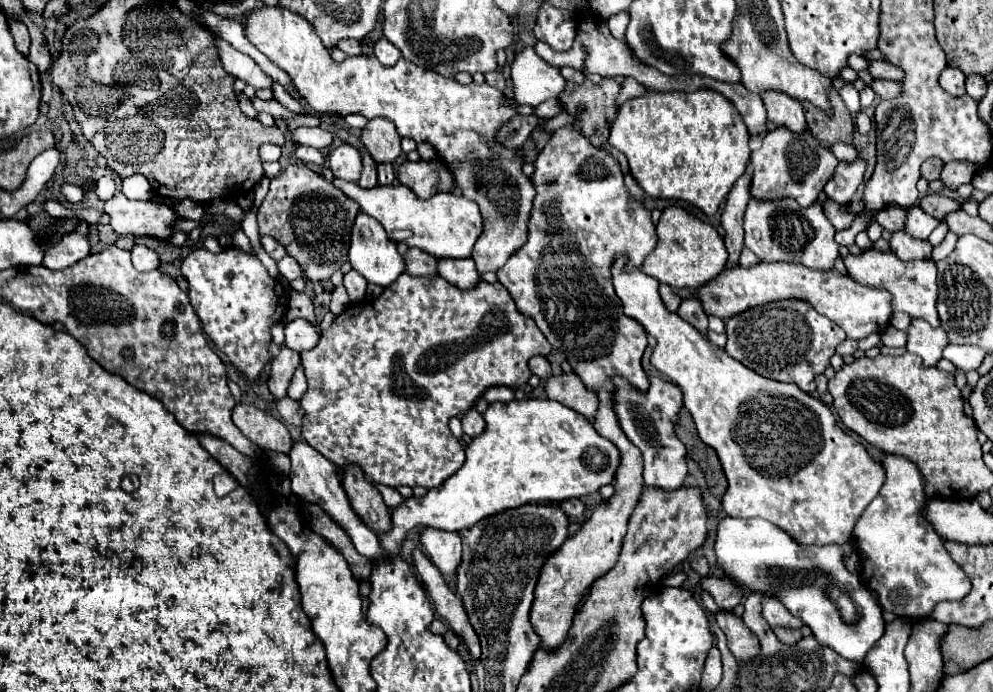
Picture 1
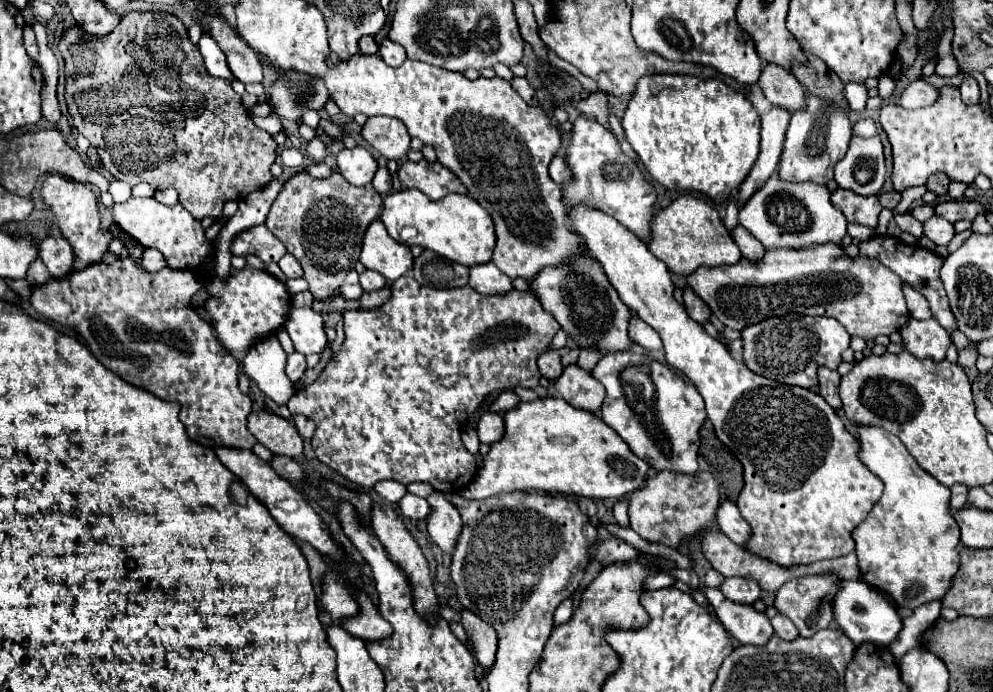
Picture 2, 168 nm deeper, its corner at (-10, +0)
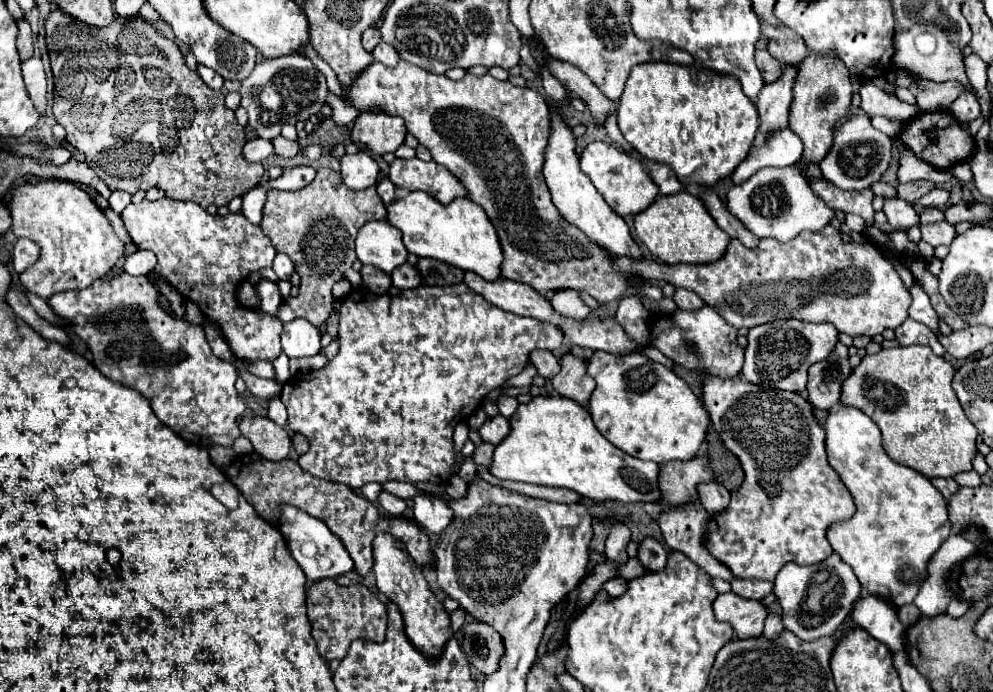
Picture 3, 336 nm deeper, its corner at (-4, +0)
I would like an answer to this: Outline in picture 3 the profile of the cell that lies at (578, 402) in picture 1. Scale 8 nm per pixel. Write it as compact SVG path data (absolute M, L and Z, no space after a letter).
M566 353L560 359L560 365L562 365L560 373L552 377L554 389L562 397L568 397L568 399L572 399L572 401L576 401L580 405L588 405L596 383L586 373L586 361L572 355L572 353Z

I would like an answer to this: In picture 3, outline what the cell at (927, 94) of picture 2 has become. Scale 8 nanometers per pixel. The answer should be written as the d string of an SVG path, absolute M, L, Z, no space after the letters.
M922 81L918 83L918 105L924 113L938 111L942 107L950 107L960 93L964 93L966 87L958 81L946 81L946 83L934 83L934 81Z

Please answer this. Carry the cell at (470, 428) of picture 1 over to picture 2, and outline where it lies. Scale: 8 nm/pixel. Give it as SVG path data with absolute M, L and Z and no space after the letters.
M486 411L482 413L480 421L478 421L478 437L482 443L490 445L494 441L498 441L504 435L504 419L498 413Z

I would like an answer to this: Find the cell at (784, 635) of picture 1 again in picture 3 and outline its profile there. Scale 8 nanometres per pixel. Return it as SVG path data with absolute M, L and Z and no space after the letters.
M770 613L770 615L766 617L766 625L764 625L764 633L762 633L762 635L764 635L766 639L776 639L782 631L784 631L784 625L782 625L780 615Z

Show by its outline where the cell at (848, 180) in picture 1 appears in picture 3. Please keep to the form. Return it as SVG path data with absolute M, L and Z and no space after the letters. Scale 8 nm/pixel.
M866 115L848 117L834 129L834 145L822 159L822 175L840 189L866 189L880 181L892 159L892 141L882 131L874 129Z

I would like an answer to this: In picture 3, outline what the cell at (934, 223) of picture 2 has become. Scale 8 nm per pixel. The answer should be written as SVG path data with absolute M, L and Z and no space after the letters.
M948 221L932 223L932 225L922 225L922 239L924 239L926 243L930 243L932 247L950 245L954 237L956 237L954 227L952 227Z

